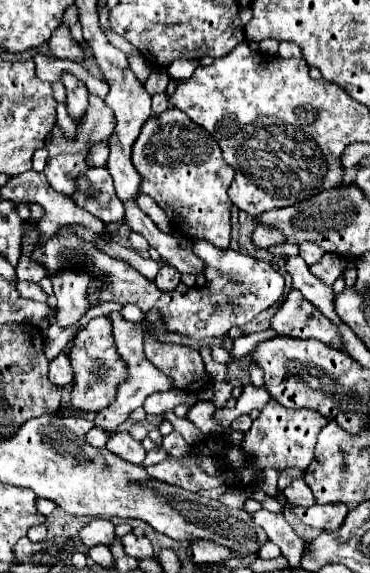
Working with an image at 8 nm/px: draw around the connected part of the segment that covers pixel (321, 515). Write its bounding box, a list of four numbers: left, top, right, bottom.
[275,494,347,532]

